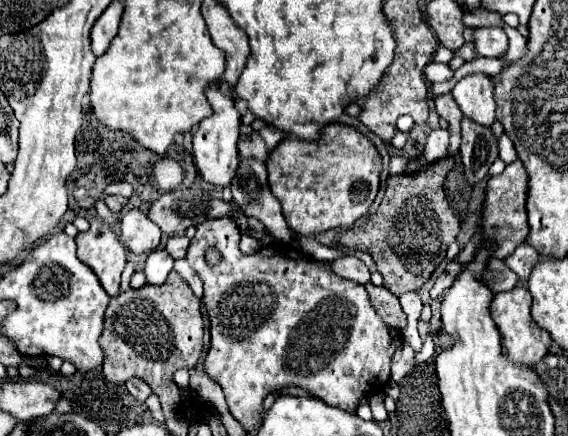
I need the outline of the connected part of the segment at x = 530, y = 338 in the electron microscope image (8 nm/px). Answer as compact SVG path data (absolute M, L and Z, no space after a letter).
M512 288L508 292L500 292L492 298L490 304L490 316L498 326L498 332L502 336L502 348L508 360L512 362L522 362L522 364L534 364L542 360L542 356L548 354L548 348L552 344L552 338L548 332L544 332L540 326L530 316L530 306L532 306L532 296L526 288Z

